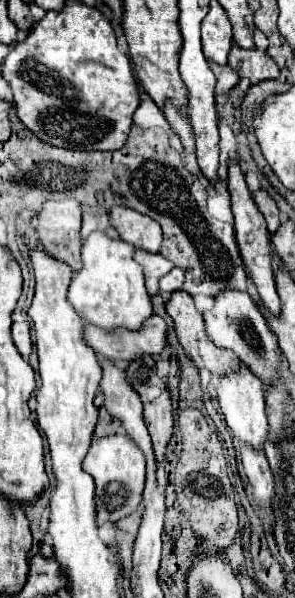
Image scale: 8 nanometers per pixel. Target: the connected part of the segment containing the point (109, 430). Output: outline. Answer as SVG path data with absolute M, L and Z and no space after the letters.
M99 391L97 397L95 397L95 407L99 409L99 421L97 421L97 425L95 425L95 435L97 435L97 437L103 437L103 435L113 435L113 433L117 433L117 429L121 427L121 421L115 419L115 417L105 409L101 391Z

